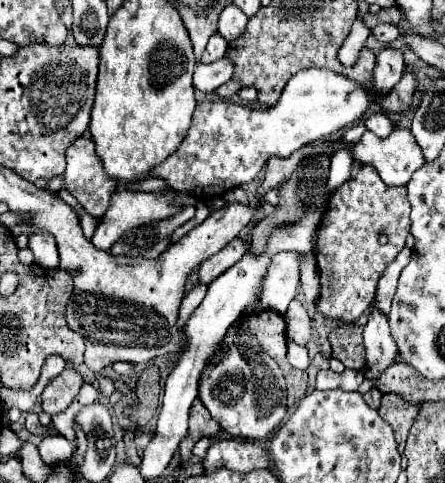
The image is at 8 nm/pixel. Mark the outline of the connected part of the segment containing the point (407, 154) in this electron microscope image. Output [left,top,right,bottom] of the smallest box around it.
[349,124,425,186]

